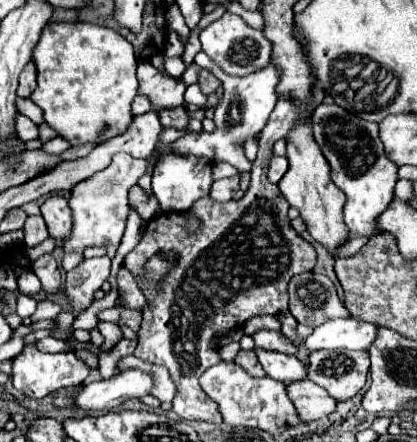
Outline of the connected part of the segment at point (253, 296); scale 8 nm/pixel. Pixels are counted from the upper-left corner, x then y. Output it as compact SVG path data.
M279 98L279 102L275 104L275 110L271 112L261 138L259 138L259 154L253 162L251 168L251 184L245 192L245 196L241 200L231 200L227 204L219 204L213 202L209 196L197 200L191 210L193 214L201 220L201 228L199 232L191 234L183 228L185 216L181 216L181 212L169 212L169 214L161 214L153 220L149 220L145 224L145 234L139 242L139 246L135 250L131 250L125 256L125 266L137 276L139 272L143 272L143 262L153 256L155 252L165 252L167 256L175 256L177 264L173 268L173 272L169 274L169 278L165 278L165 282L161 284L161 290L147 290L147 298L149 298L149 306L143 312L143 322L141 322L141 330L137 332L139 340L137 340L137 348L135 348L135 356L145 360L145 362L153 362L151 358L161 358L161 364L169 370L171 378L179 384L179 390L173 398L173 410L183 418L183 420L205 420L205 422L221 422L221 412L217 412L217 404L213 404L213 400L205 398L199 386L199 376L213 364L221 362L219 350L213 348L213 340L217 334L221 332L229 332L237 326L243 326L249 318L253 316L261 316L261 314L279 314L287 310L287 284L295 274L301 272L309 272L315 266L317 254L315 248L303 240L289 224L287 218L287 200L281 196L279 188L275 184L271 184L267 180L267 168L269 168L269 160L273 156L273 144L279 138L285 138L287 132L291 130L295 118L299 118L301 114L297 112L295 104L287 98Z

